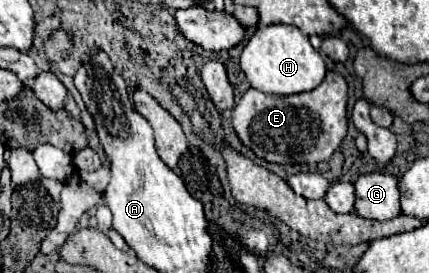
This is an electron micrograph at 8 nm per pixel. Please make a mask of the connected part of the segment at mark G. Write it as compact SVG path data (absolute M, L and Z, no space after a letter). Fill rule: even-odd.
M381 172L359 176L355 182L353 214L369 220L389 220L399 216L397 178Z

